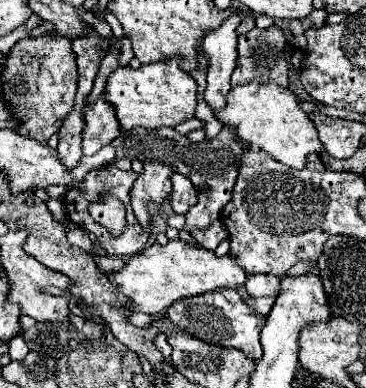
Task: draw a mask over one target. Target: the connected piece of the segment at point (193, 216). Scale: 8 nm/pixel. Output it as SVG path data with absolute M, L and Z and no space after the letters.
M133 127L129 131L123 131L111 145L115 147L117 157L139 159L139 161L159 159L163 163L171 163L179 173L183 173L185 177L191 179L191 183L197 189L199 201L185 215L183 231L187 231L187 233L191 233L195 229L207 229L213 221L219 219L223 207L231 199L231 191L233 191L235 179L237 179L239 157L247 149L245 143L241 139L237 139L235 131L231 131L229 127L223 127L215 139L201 141L201 143L191 143L185 135L179 135L175 129L167 129L167 127L155 129L155 131L147 131L143 127Z

